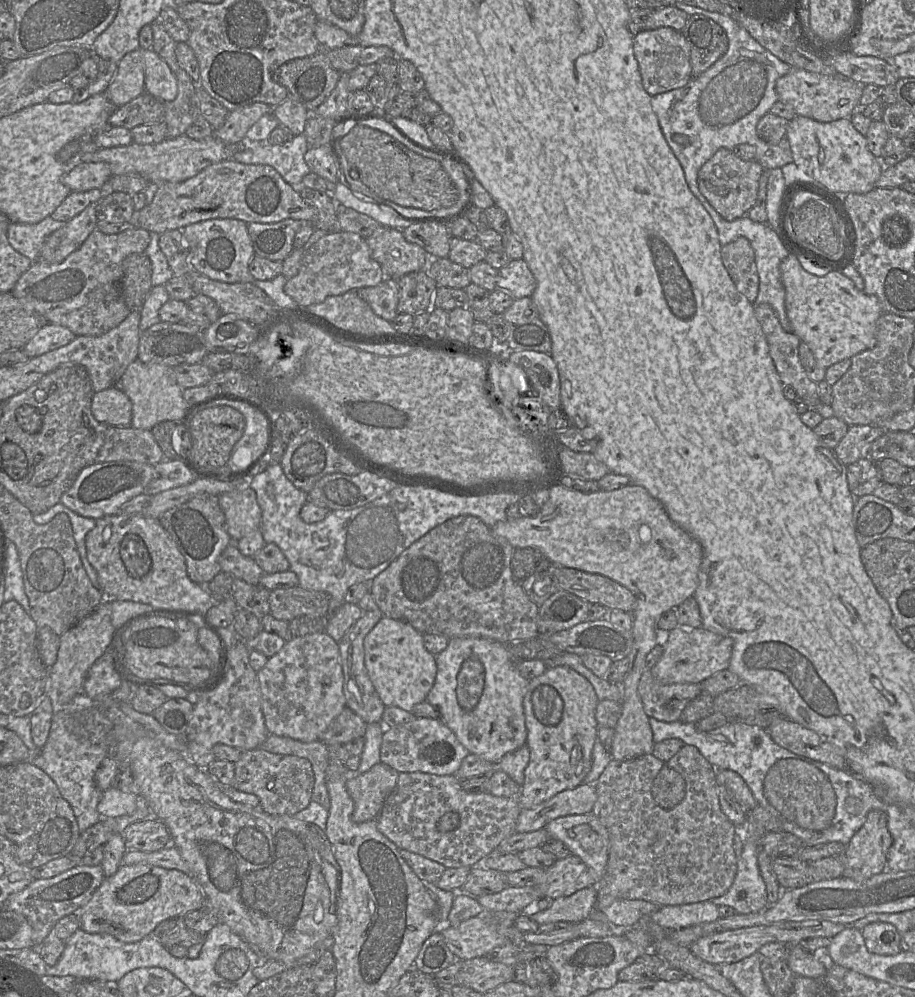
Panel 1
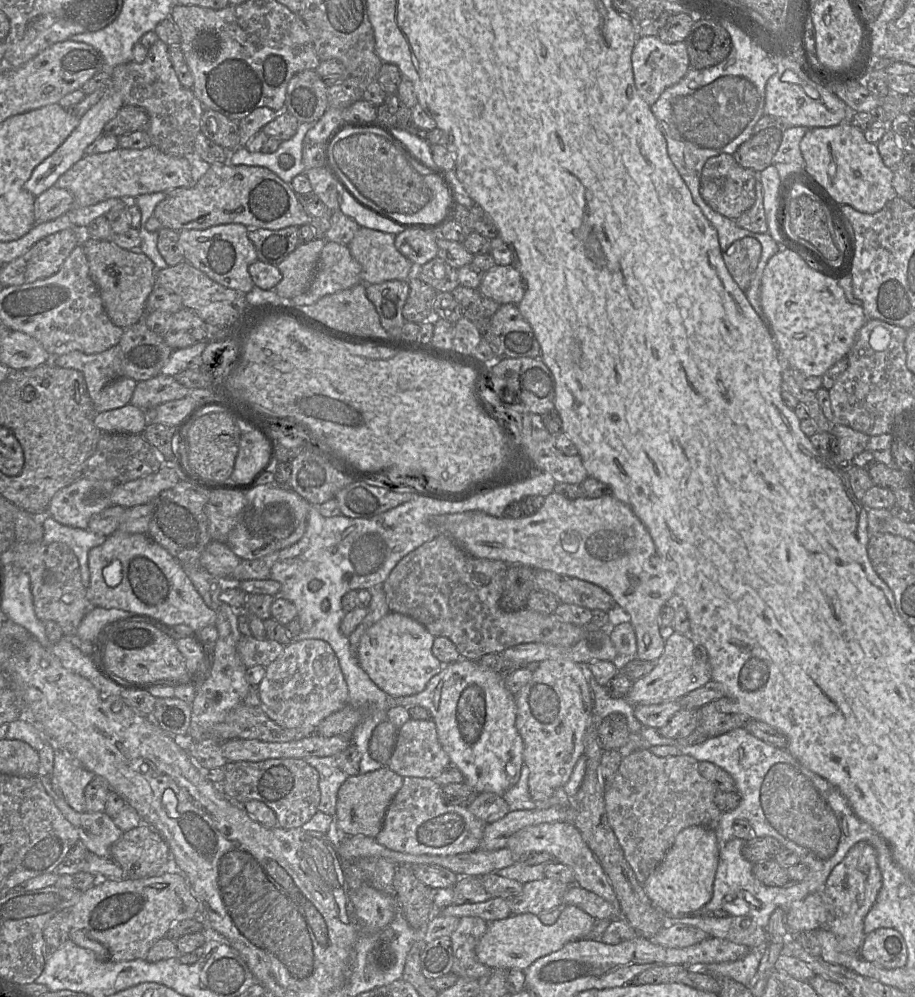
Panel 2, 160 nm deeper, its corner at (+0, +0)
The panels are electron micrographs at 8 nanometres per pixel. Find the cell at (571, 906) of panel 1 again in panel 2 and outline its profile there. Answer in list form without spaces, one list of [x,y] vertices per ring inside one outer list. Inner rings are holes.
[[[565,905],[557,921],[545,925],[537,915],[524,913],[488,923],[475,952],[479,962],[492,969],[525,971],[534,961],[560,950],[566,943],[590,938],[594,918],[574,905]]]

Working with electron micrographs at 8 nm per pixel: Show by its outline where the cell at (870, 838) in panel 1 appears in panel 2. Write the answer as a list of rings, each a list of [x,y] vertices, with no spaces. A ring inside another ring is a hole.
[[[864,841],[856,843],[832,870],[821,892],[827,910],[827,922],[823,928],[836,937],[838,951],[860,953],[865,938],[864,918],[875,904],[881,887],[882,875],[875,848]]]

